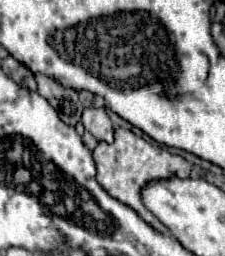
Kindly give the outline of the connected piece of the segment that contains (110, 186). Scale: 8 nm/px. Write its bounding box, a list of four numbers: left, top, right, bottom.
[92,127,192,233]

